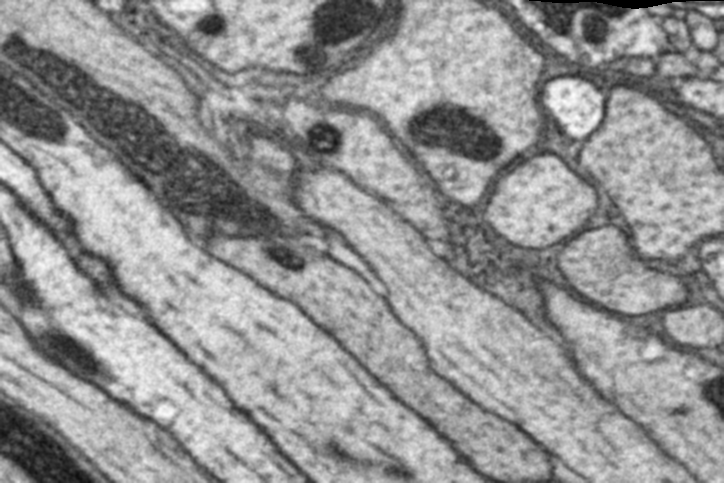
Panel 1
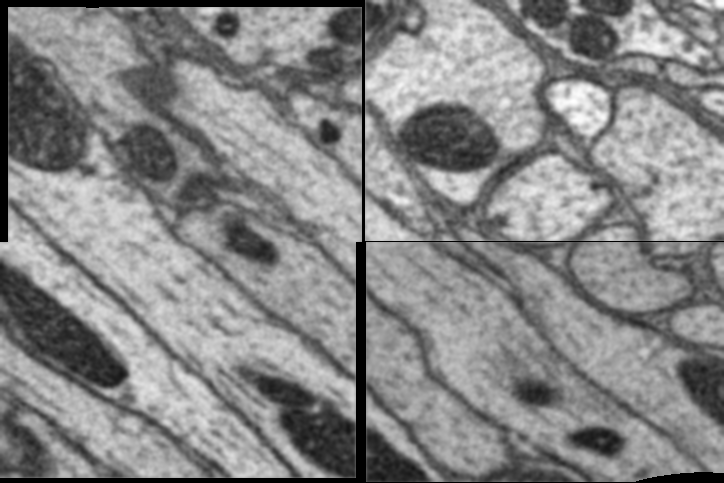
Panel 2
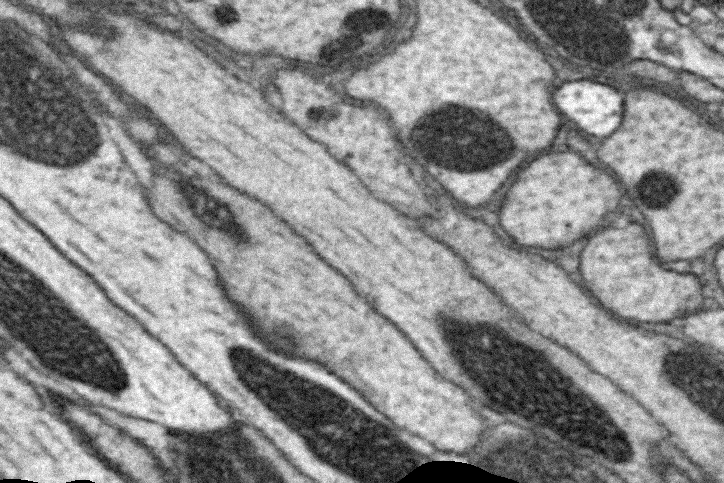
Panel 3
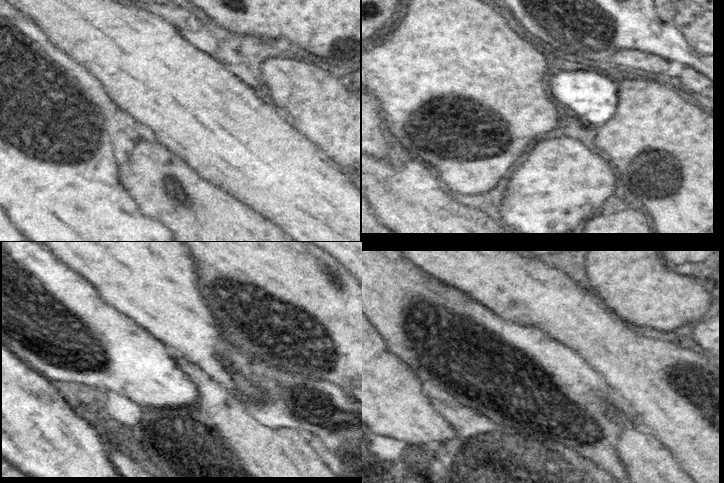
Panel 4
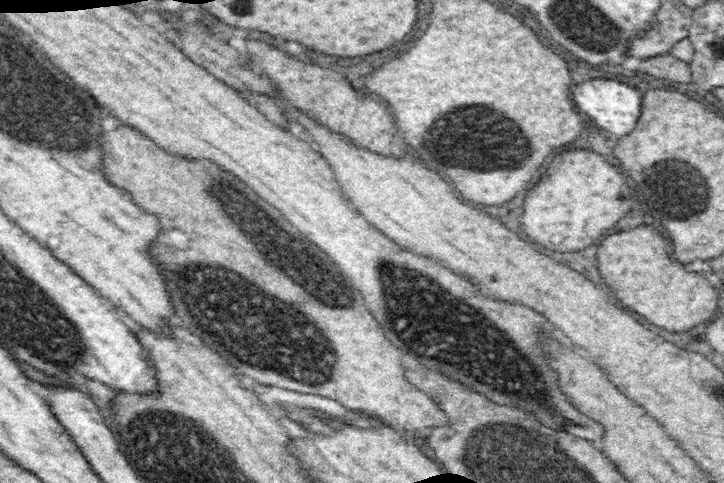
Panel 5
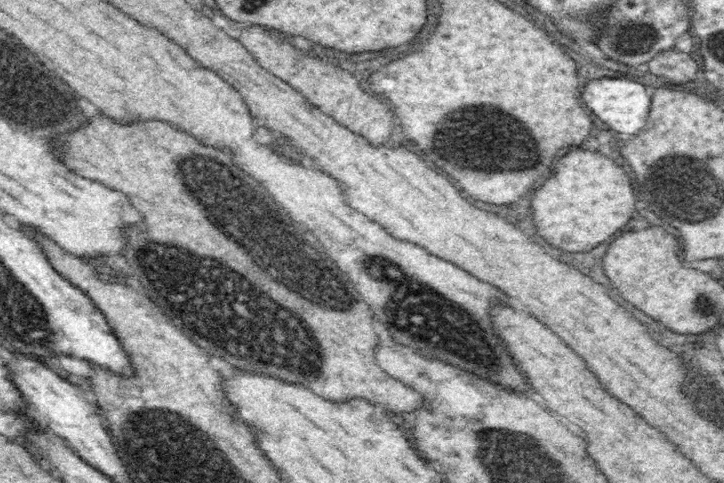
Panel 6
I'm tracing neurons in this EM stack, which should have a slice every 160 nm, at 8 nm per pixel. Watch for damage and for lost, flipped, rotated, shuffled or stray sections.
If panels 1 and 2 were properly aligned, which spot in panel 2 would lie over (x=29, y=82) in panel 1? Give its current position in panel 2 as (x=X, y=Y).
(x=44, y=91)

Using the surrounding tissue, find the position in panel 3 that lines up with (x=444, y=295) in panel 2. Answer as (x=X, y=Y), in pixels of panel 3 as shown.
(x=441, y=295)

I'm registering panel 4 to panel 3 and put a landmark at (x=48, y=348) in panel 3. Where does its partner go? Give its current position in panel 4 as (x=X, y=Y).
(x=48, y=344)

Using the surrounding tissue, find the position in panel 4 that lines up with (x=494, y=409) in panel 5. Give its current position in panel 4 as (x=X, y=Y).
(x=485, y=415)

